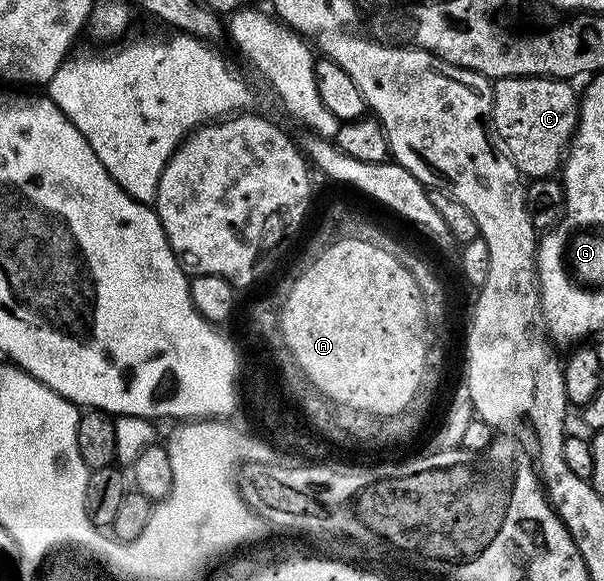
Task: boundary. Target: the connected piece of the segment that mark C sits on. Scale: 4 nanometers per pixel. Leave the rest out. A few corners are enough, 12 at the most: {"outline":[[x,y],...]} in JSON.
{"outline":[[498,79],[492,120],[521,176],[561,170],[578,91]]}

